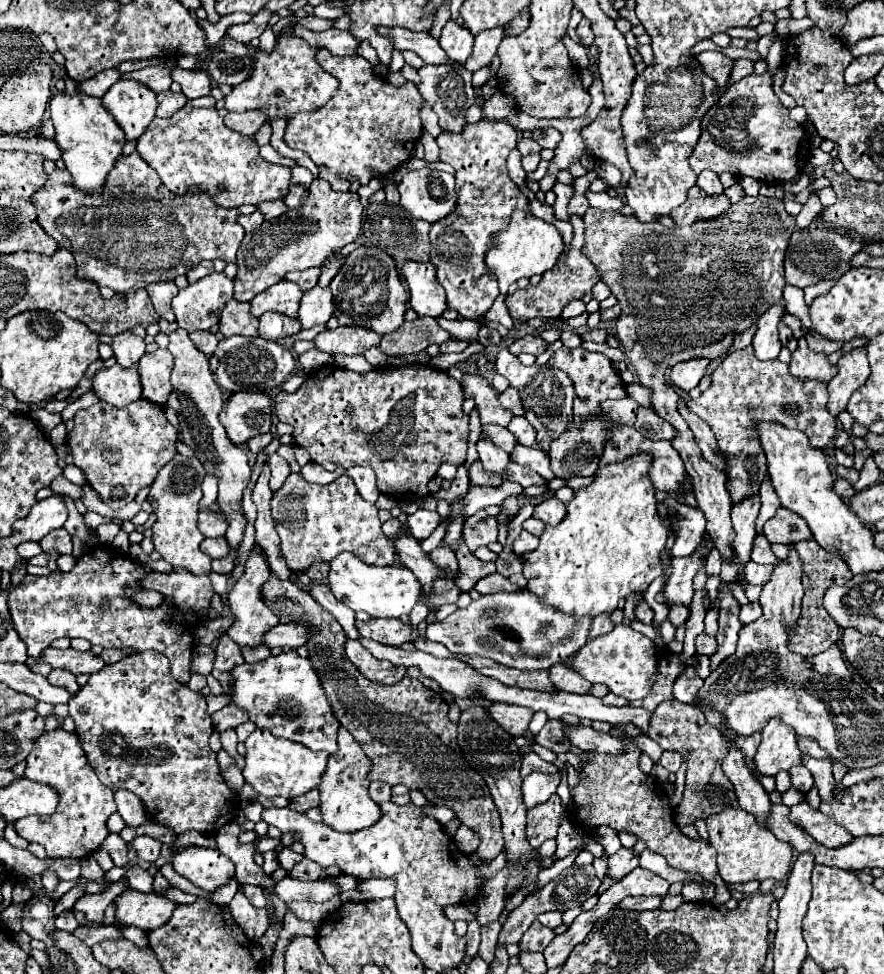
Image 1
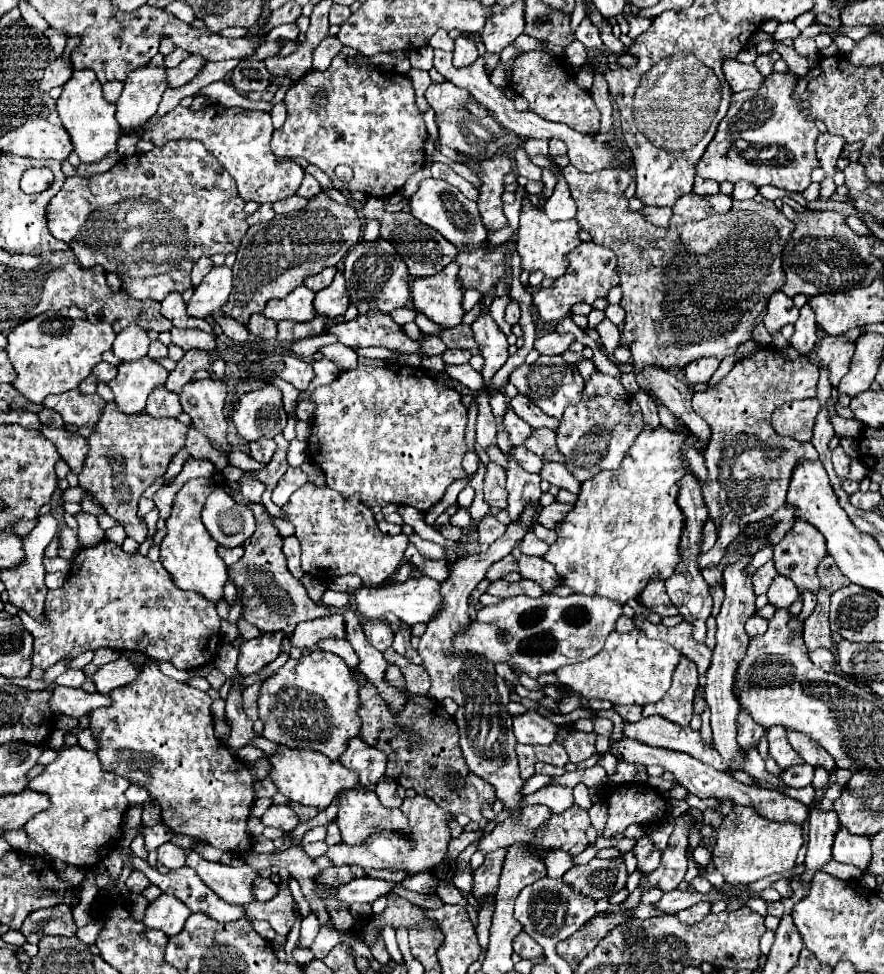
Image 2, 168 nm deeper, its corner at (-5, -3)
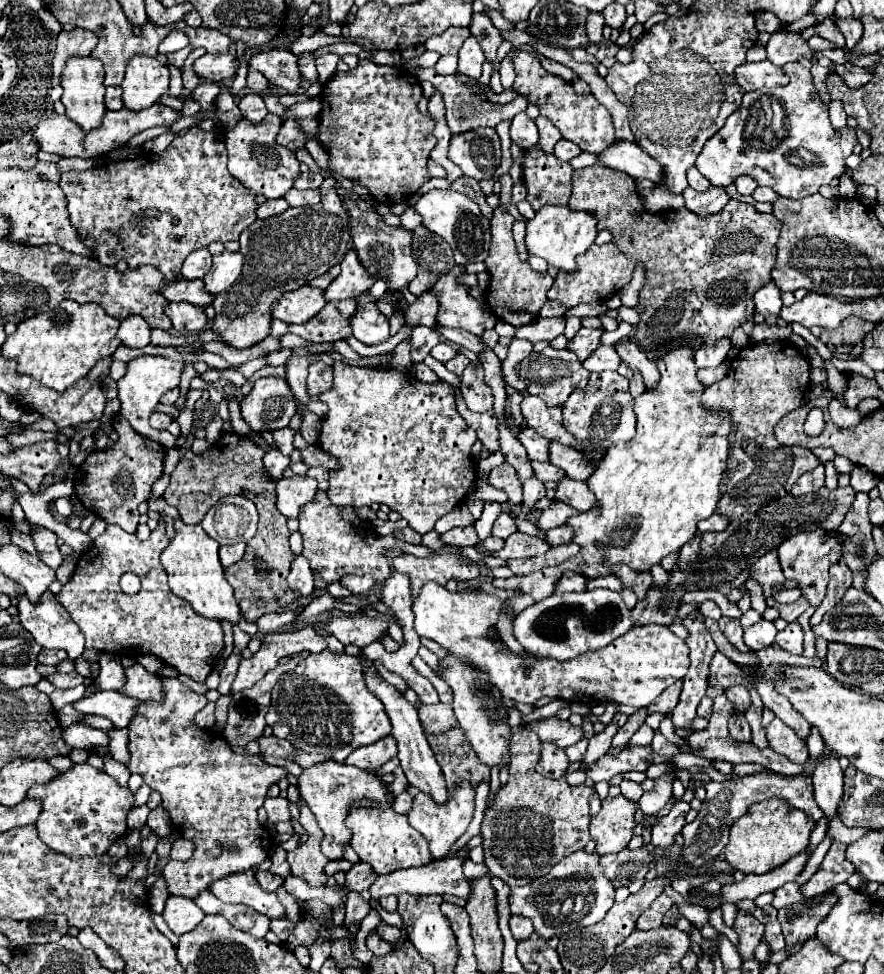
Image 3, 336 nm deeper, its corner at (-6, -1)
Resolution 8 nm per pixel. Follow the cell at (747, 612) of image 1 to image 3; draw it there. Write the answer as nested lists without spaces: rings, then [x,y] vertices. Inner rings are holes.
[[[759,620],[757,624],[753,624],[753,626],[749,626],[745,630],[743,642],[747,644],[747,648],[751,648],[753,652],[757,652],[757,650],[763,650],[763,648],[771,646],[773,640],[775,640],[775,634],[777,634],[777,630],[775,630],[773,622]]]

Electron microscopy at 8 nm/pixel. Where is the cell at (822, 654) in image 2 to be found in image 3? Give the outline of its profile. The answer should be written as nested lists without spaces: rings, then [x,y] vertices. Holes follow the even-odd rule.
[[[789,624],[783,632],[777,632],[775,646],[787,650],[789,654],[803,654],[803,630],[799,624]]]

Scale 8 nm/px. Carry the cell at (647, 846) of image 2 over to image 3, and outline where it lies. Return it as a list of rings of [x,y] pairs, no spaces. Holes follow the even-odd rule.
[[[677,800],[673,804],[671,812],[653,826],[653,838],[651,838],[651,842],[653,842],[655,850],[665,852],[675,842],[675,834],[679,834],[681,828],[687,824],[685,816],[687,816],[689,810],[691,810],[689,804]]]

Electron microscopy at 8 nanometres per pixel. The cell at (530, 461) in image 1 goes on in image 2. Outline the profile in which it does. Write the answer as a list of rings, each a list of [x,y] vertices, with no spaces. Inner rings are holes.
[[[544,462],[542,470],[540,470],[540,476],[544,480],[548,480],[550,484],[556,484],[556,486],[566,488],[570,492],[576,492],[576,494],[580,492],[578,480],[574,480],[574,476],[570,476],[570,472],[560,462]]]

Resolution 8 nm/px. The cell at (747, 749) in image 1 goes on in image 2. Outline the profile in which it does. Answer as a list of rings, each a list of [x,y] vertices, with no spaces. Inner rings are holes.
[[[740,710],[740,718],[738,718],[738,744],[742,748],[756,748],[764,734],[766,734],[766,730],[762,726],[754,724],[754,720],[750,720],[750,716],[746,716],[746,712]]]

